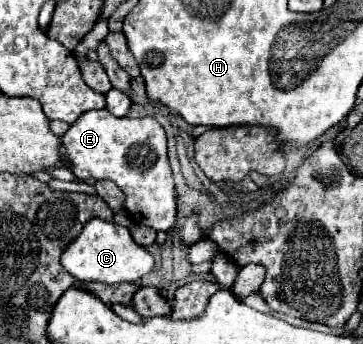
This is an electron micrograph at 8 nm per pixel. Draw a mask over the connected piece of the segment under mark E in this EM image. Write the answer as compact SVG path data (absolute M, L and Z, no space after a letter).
M107 109L89 111L69 127L63 135L63 145L77 169L77 179L111 179L125 193L125 209L139 225L147 225L155 231L169 231L173 227L177 217L177 199L167 161L167 137L157 119L115 117Z

